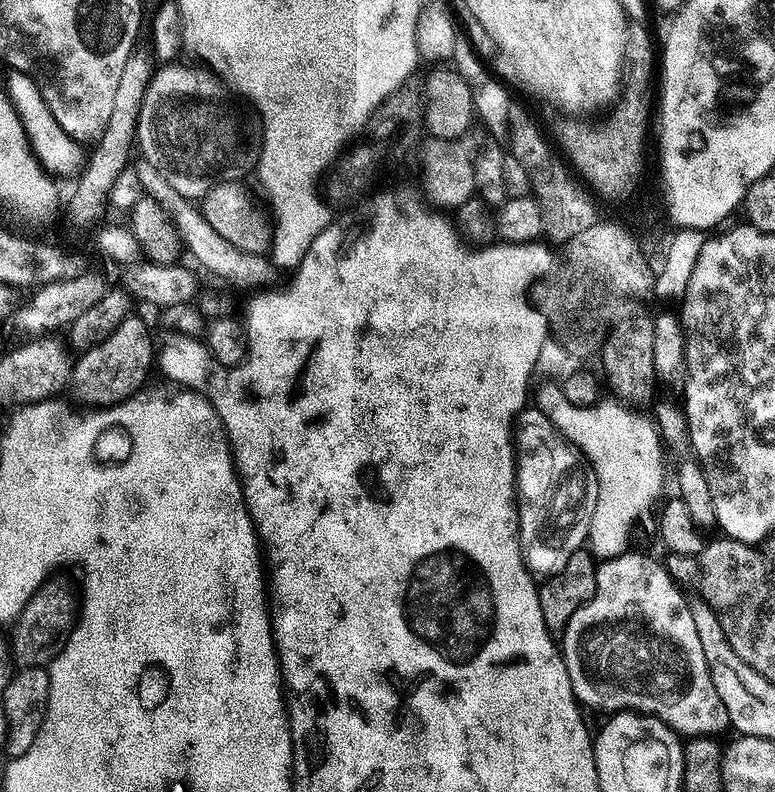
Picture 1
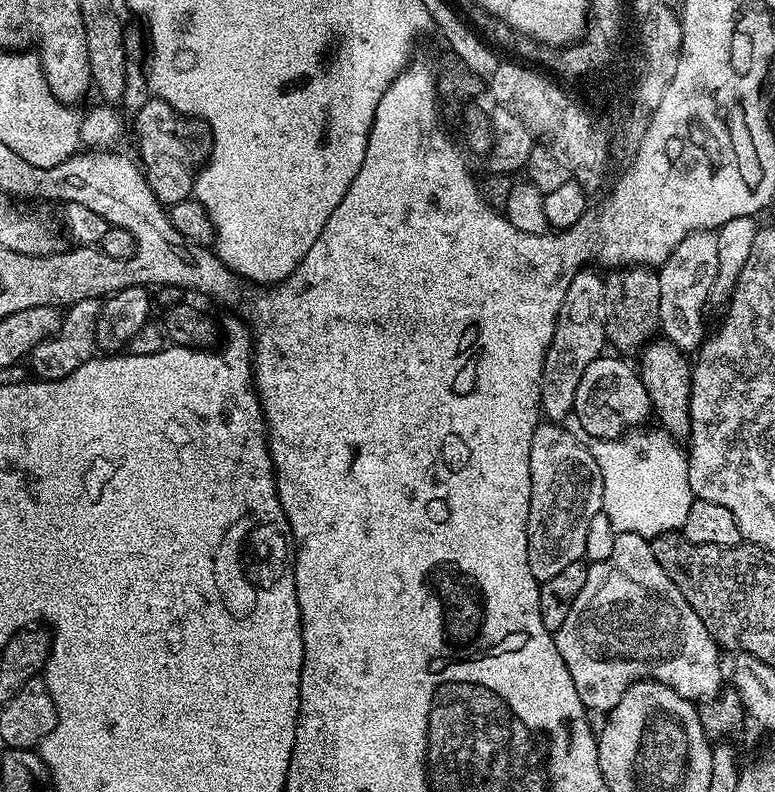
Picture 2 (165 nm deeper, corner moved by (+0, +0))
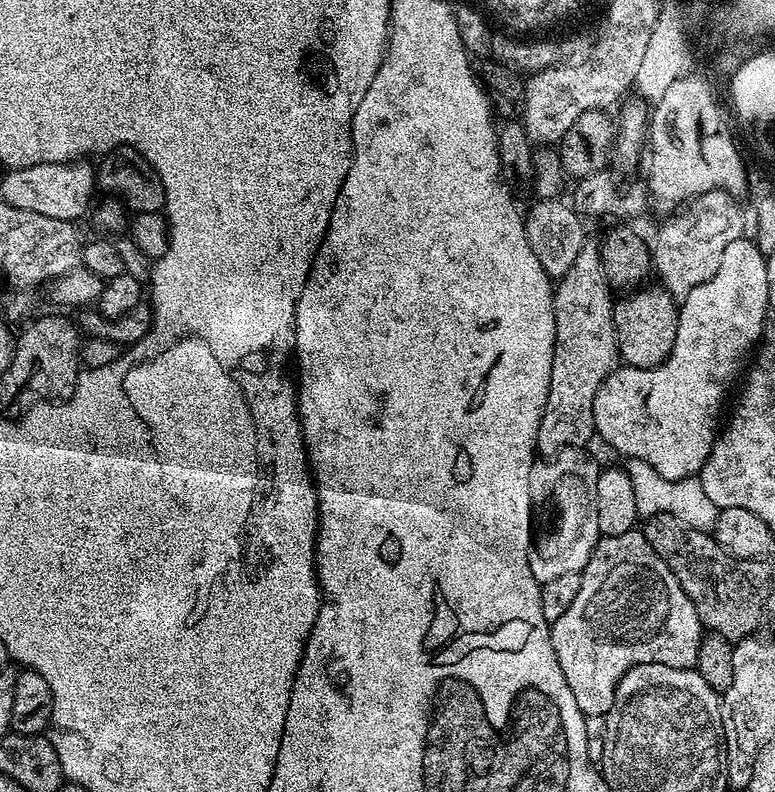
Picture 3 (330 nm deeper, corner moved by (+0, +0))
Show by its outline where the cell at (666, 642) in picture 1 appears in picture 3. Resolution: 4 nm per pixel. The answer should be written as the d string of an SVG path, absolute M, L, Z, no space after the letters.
M640 530L618 534L617 537L600 537L580 573L578 598L574 598L570 610L566 610L566 614L562 614L562 618L555 620L550 627L558 666L562 666L566 686L570 686L570 694L574 694L578 710L582 710L586 718L608 715L616 697L618 682L634 666L661 664L675 668L693 667L702 639L702 625L690 598L686 598L670 566L666 566L666 562L654 554L650 542L646 542Z

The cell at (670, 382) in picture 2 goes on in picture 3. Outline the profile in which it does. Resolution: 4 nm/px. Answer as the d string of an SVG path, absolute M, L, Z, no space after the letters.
M641 286L629 291L627 294L621 295L624 297L621 300L619 297L612 306L614 330L616 331L616 350L619 359L630 368L653 368L661 364L670 354L678 334L680 310L677 297L670 295L662 286L655 286L656 288L648 287Z

